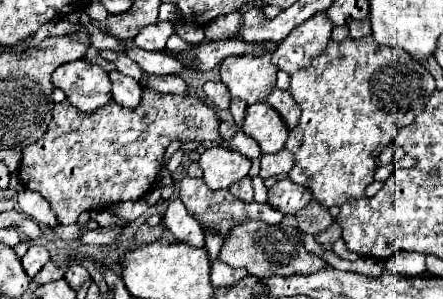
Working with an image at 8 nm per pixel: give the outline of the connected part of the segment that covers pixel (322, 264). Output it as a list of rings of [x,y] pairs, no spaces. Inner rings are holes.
[[[247,220],[245,224],[239,224],[231,230],[229,238],[225,238],[223,242],[223,250],[221,250],[221,260],[227,262],[233,268],[247,268],[249,274],[257,276],[257,278],[271,278],[271,276],[291,276],[291,274],[315,274],[319,270],[325,270],[329,264],[309,252],[303,246],[303,234],[293,228],[293,226],[285,226],[285,224],[263,224],[263,222],[253,222]],[[261,249],[265,251],[273,250],[273,256],[257,256]]]

